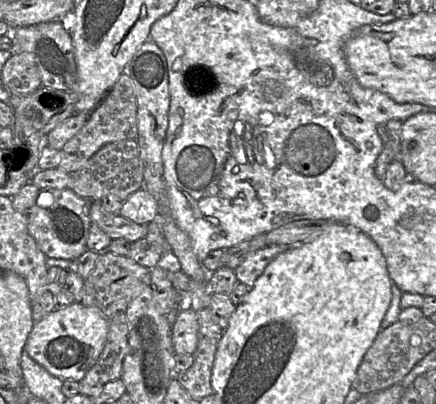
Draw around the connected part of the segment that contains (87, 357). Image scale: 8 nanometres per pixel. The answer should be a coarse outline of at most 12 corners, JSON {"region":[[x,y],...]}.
{"region":[[74,302],[33,324],[25,349],[79,382],[107,340],[108,317]]}

